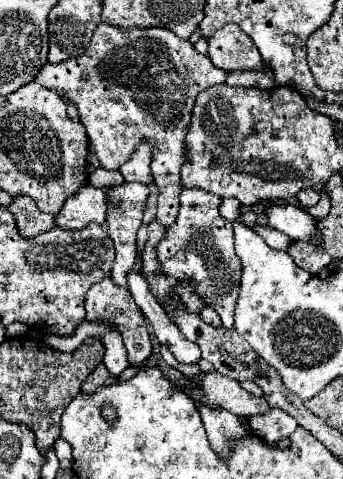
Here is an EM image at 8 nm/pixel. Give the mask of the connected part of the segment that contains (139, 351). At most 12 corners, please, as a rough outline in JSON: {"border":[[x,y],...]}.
{"border":[[111,277],[87,291],[87,319],[119,329],[133,367],[153,343],[131,293]]}

